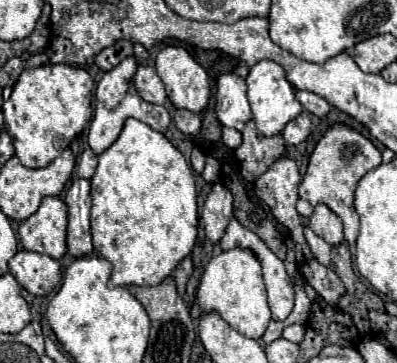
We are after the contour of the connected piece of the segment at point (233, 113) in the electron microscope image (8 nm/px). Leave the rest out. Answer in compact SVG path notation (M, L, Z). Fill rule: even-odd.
M222 74L216 92L216 116L222 126L242 130L252 118L246 98L246 82L238 74Z

